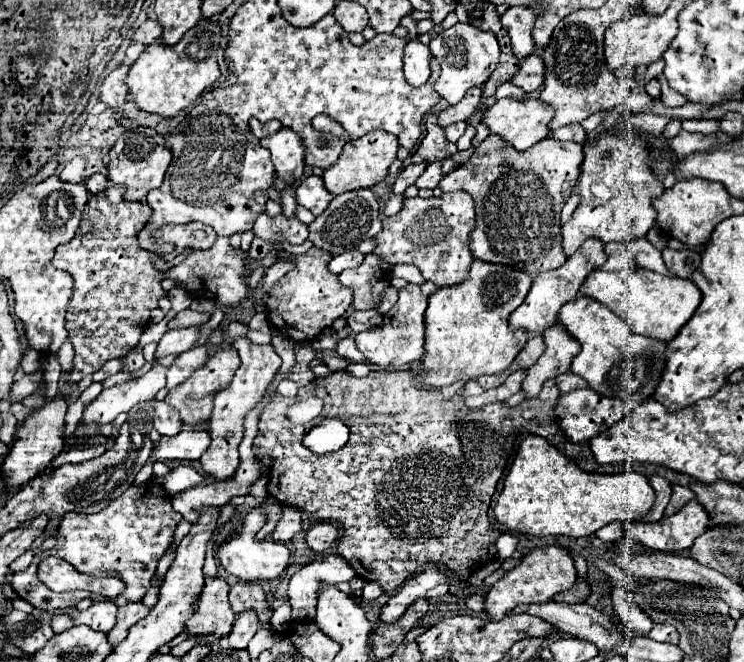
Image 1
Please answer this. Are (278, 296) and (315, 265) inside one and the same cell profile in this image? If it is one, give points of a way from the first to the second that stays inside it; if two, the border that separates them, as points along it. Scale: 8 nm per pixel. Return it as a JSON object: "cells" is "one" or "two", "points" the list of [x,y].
{"cells":"one","points":[[296,282]]}

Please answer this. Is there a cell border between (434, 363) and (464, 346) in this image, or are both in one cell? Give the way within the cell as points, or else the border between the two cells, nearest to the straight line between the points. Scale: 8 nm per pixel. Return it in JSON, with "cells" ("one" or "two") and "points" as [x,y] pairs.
{"cells":"one","points":[[449,366]]}

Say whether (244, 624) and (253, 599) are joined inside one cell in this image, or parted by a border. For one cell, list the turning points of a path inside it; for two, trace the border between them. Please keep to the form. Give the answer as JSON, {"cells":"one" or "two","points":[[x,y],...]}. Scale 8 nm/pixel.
{"cells":"two","points":[[236,616],[244,614],[246,610],[253,610],[257,614],[260,623],[260,628]]}

